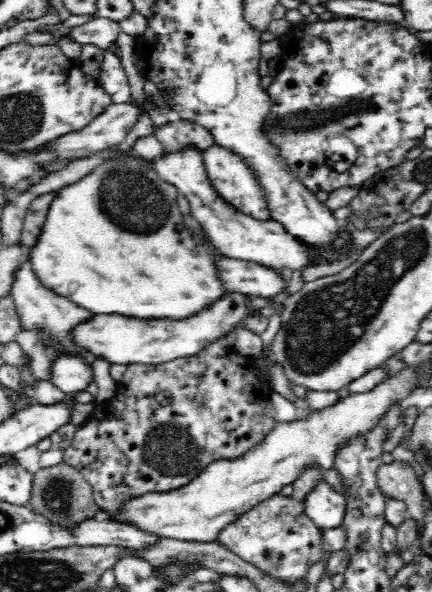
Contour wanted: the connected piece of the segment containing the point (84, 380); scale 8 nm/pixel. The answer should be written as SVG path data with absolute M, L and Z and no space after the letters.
M62 356L52 363L53 385L70 395L86 390L94 380L94 372L83 358Z

